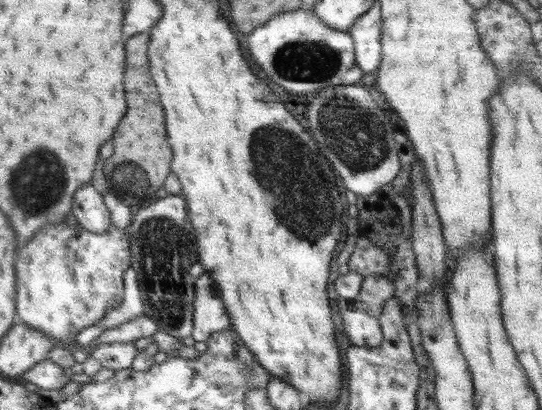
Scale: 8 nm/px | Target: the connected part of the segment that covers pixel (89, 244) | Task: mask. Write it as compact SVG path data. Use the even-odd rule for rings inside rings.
M65 221L43 225L31 241L21 246L17 255L17 321L38 329L57 342L77 345L76 334L99 323L109 310L121 305L125 270L131 267L131 258L129 232L117 229L113 224L101 233L87 231L79 223L77 226L69 226Z

